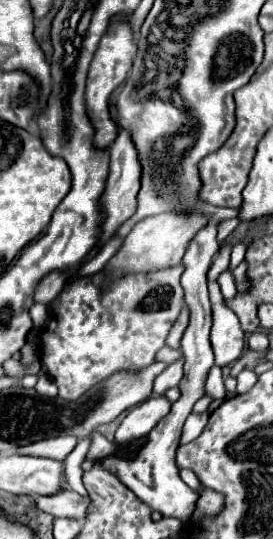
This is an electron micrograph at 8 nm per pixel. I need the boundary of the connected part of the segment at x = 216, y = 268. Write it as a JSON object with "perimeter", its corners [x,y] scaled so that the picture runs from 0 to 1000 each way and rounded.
{"perimeter":[[[824,453],[806,460],[802,468],[780,481],[769,501],[762,503],[758,508],[762,521],[795,519],[810,505],[835,499],[846,466],[850,458],[839,453]]]}

